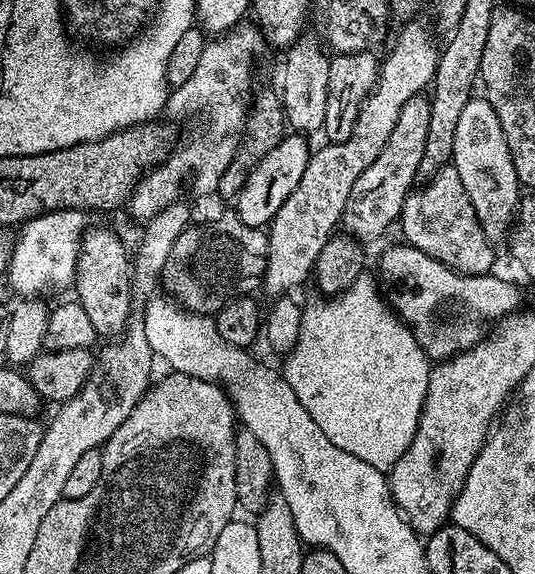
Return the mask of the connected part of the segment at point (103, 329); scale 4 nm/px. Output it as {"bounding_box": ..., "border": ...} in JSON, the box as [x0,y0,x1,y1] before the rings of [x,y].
{"bounding_box":[74,226,132,338],"border":[[[98,226],[89,227],[81,237],[79,257],[76,259],[74,293],[76,300],[94,325],[97,335],[114,338],[121,335],[129,323],[130,286],[132,287],[132,266],[126,256],[126,248],[119,236],[112,230]]]}

